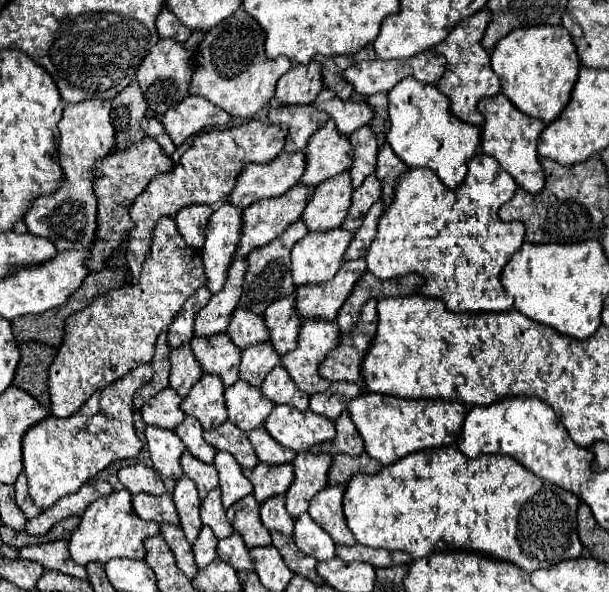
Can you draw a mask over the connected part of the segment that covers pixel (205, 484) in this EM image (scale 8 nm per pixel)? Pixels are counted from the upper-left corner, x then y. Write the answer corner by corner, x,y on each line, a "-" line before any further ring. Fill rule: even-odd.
189,451
183,453
183,457
181,457
181,467
183,467
185,475
195,481
201,499
205,499
207,493
209,493
213,487
217,487
217,469
215,469
213,465
207,465
207,463
195,459

